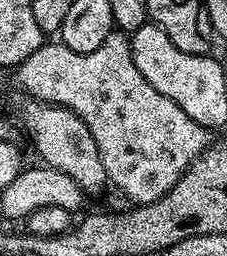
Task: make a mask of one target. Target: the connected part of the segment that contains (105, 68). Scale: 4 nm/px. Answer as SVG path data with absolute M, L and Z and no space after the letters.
M115 33L100 45L100 49L92 49L92 53L72 53L60 41L46 41L32 57L24 57L24 61L16 68L18 83L27 92L29 98L38 100L39 103L55 103L61 107L67 107L84 125L88 127L88 133L96 139L96 149L100 149L100 161L104 161L107 180L114 183L127 195L134 205L151 203L156 201L190 167L190 163L202 151L211 146L211 128L201 127L176 101L168 101L164 93L159 93L148 85L144 73L136 69L136 61L132 61L132 49L130 40L125 34Z

